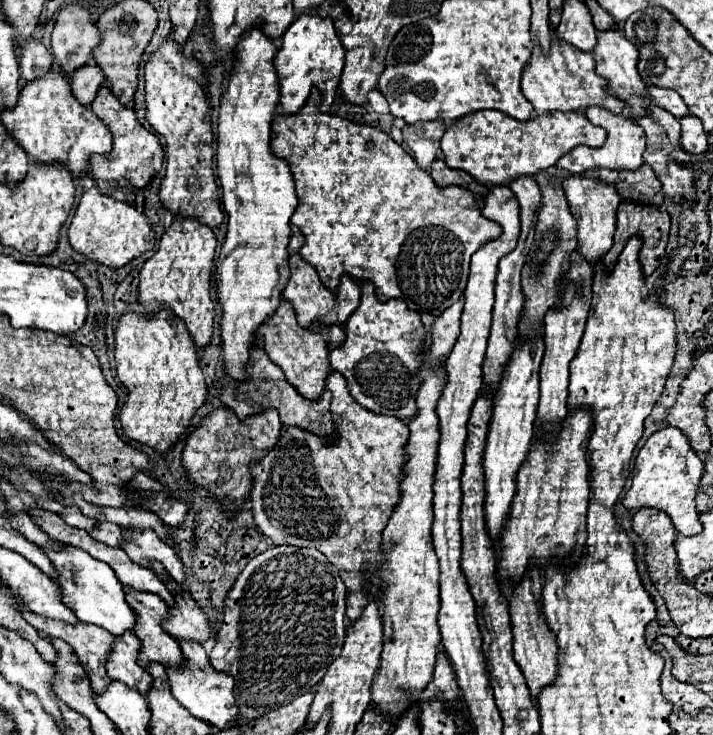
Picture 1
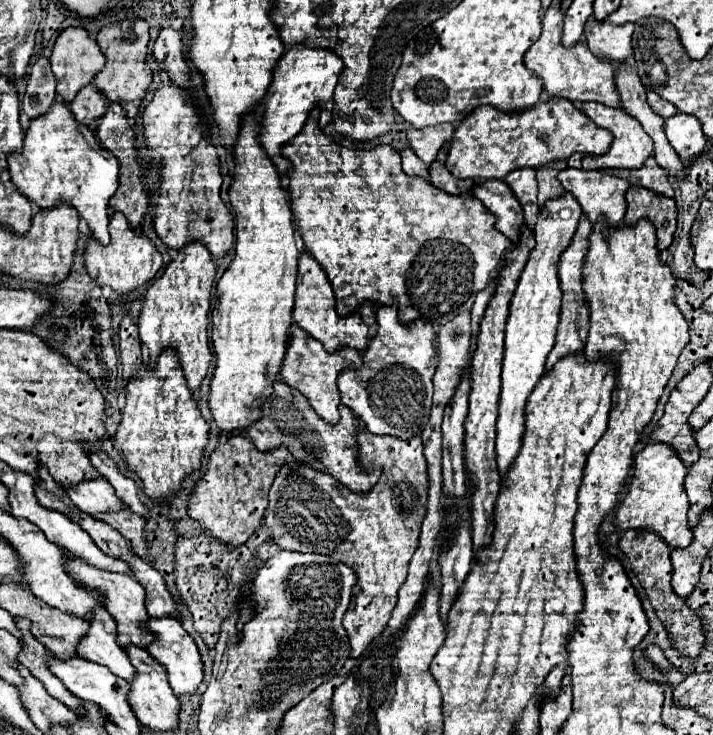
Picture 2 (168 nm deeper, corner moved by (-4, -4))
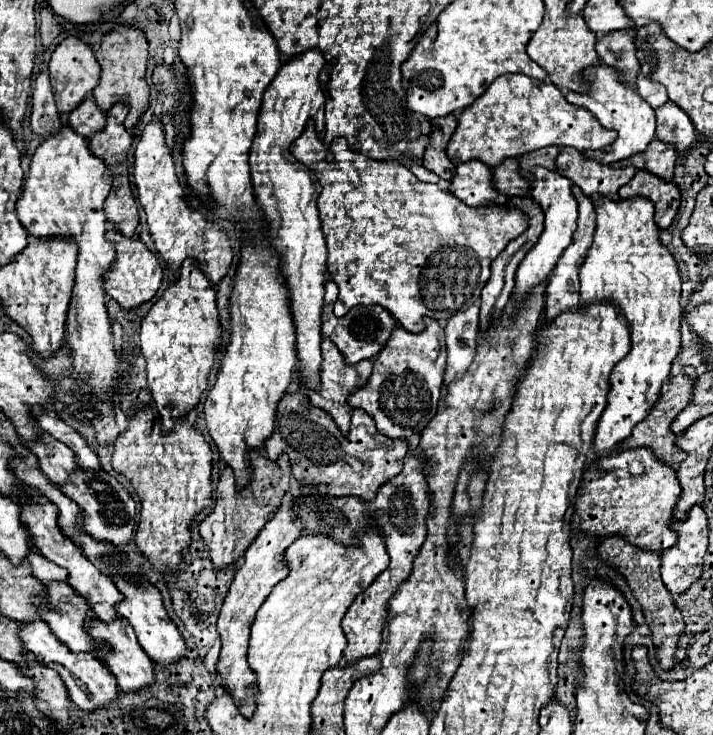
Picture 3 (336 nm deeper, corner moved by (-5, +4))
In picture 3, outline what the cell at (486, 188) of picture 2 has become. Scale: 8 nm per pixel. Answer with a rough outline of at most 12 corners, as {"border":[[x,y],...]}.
{"border":[[485,163],[455,169],[451,193],[467,205],[505,205]]}

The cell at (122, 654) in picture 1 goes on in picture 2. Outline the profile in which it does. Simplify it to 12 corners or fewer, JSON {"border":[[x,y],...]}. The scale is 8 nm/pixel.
{"border":[[96,611],[78,655],[132,681],[136,669],[116,645],[116,623]]}

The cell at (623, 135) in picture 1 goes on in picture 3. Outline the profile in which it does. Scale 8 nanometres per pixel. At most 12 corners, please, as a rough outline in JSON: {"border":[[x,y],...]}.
{"border":[[605,65],[589,67],[589,93],[567,101],[619,133],[589,159],[615,163],[655,139],[655,111]]}

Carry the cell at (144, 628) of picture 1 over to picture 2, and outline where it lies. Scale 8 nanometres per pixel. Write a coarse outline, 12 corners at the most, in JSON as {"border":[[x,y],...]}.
{"border":[[68,559],[80,587],[104,595],[118,627],[116,643],[146,647],[144,587],[132,575]]}

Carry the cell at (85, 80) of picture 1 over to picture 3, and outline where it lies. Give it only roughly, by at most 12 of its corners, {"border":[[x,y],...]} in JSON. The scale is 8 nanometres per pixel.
{"border":[[87,97],[69,113],[69,125],[79,135],[105,127],[105,111]]}

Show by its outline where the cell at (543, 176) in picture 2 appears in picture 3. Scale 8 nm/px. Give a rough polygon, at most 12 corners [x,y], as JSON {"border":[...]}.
{"border":[[559,147],[537,149],[519,159],[521,173],[533,167],[555,169]]}

